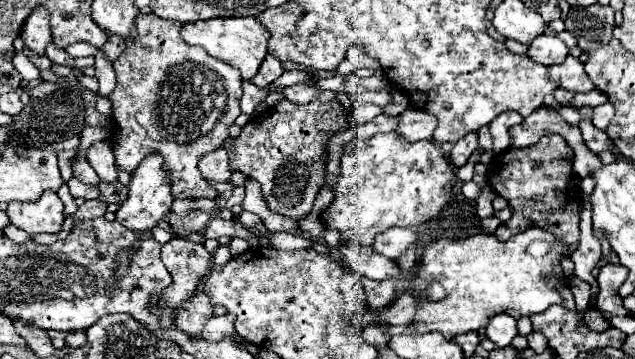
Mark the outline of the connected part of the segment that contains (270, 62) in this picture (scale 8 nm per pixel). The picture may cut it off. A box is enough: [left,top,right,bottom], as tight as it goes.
[252,55,284,87]

